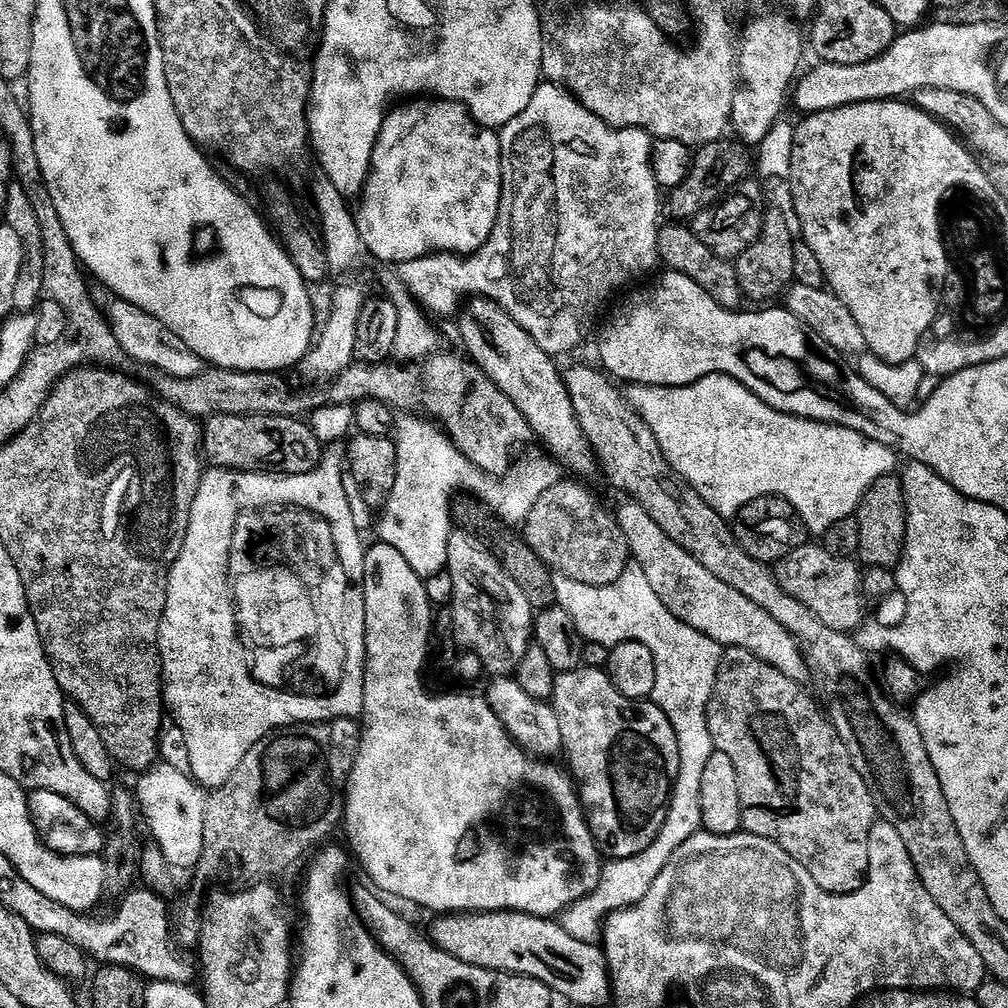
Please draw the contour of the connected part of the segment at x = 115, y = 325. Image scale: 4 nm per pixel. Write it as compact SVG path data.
M116 298L113 301L113 304L106 308L106 319L114 330L114 338L118 338L118 346L122 346L129 361L136 363L137 360L137 365L157 368L159 372L183 380L194 378L205 371L205 361L195 356L186 346L186 342L179 340L169 328L158 322L158 318L146 314L146 310L125 300Z

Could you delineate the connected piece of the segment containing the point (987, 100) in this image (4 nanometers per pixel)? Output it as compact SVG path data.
M932 22L897 35L891 47L877 60L858 66L821 63L820 68L814 69L804 81L801 79L795 85L794 100L796 96L801 113L811 114L828 112L831 108L845 108L848 104L865 104L871 100L908 98L921 88L941 88L958 90L970 98L981 100L992 109L996 80L988 69L988 59L991 57L988 48L996 46L996 40L1000 40L1004 31L999 24L958 26Z

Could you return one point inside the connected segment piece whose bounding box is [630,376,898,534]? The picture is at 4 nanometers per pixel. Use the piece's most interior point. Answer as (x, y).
(730, 447)

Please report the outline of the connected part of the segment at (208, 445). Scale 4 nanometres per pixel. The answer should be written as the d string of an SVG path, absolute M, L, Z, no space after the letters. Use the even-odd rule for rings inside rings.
M210 416L202 424L202 456L213 469L266 472L273 476L306 474L320 465L322 445L311 427L291 416Z

